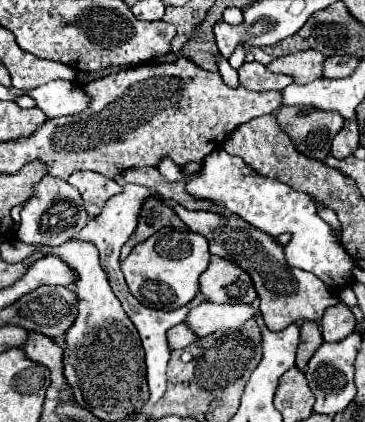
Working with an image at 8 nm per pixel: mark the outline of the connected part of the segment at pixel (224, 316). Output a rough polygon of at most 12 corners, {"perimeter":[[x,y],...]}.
{"perimeter":[[202,302],[186,322],[198,336],[238,330],[250,304]]}

